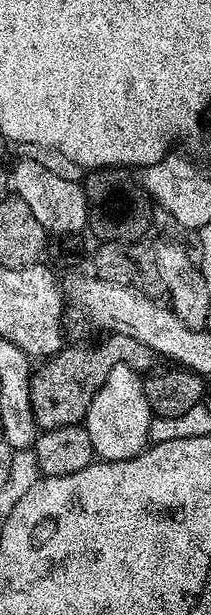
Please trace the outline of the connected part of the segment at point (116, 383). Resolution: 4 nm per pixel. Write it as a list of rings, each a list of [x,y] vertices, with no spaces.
[[[115,366],[106,383],[96,392],[87,408],[84,425],[88,440],[92,440],[95,455],[101,461],[115,462],[135,458],[150,442],[152,411],[148,396],[144,396],[143,375],[130,367]]]

